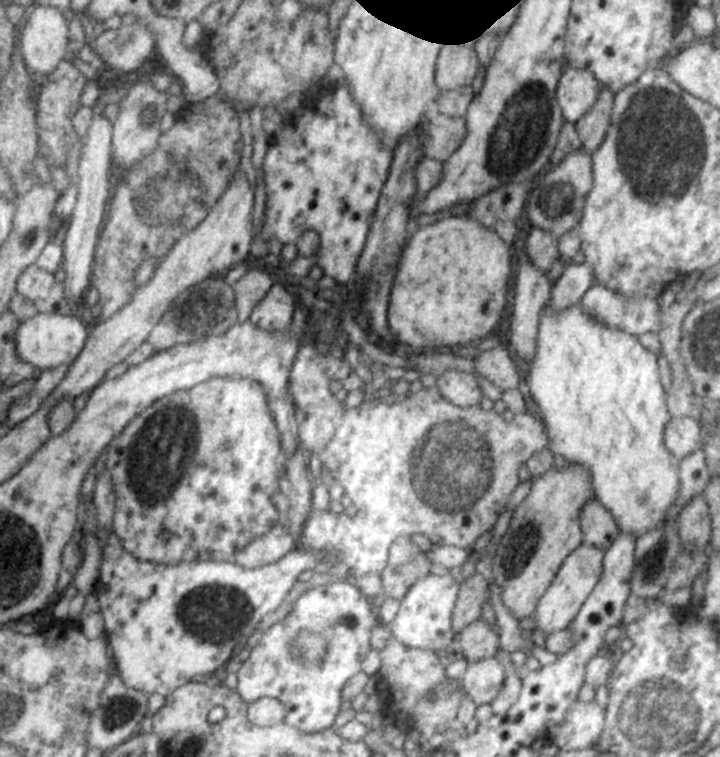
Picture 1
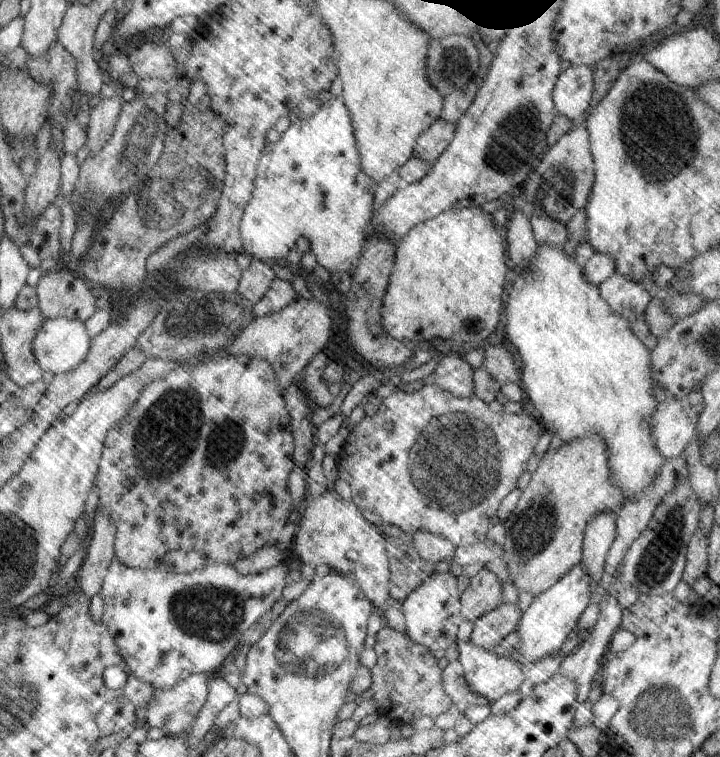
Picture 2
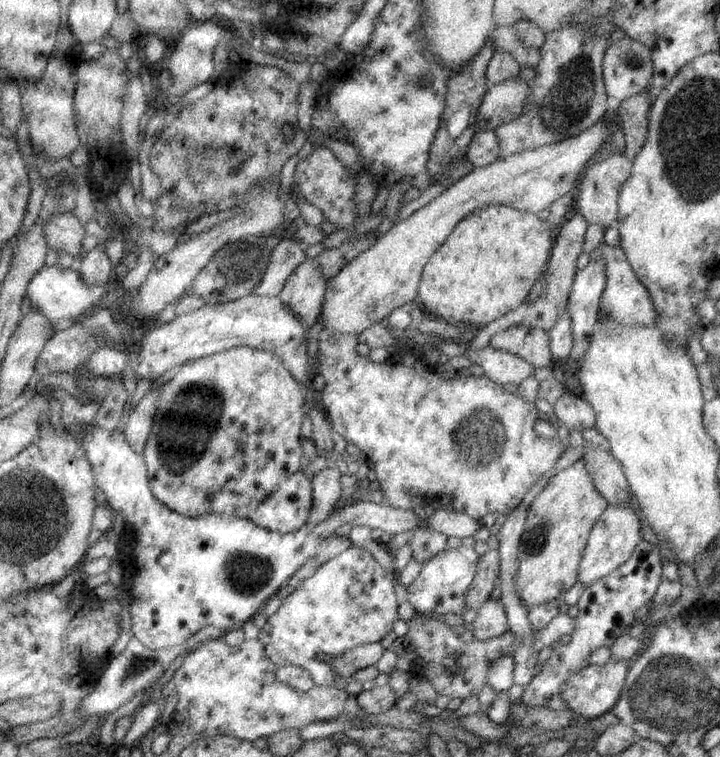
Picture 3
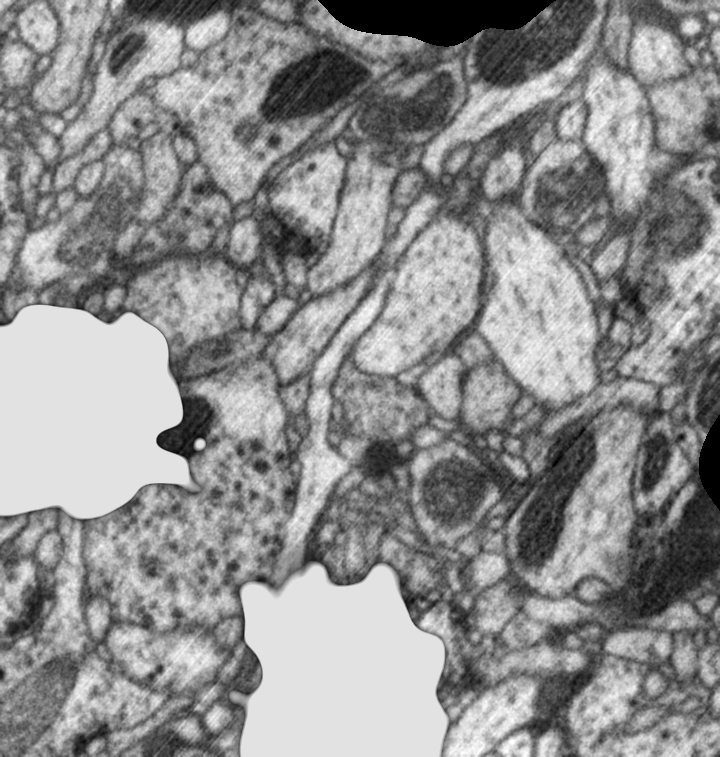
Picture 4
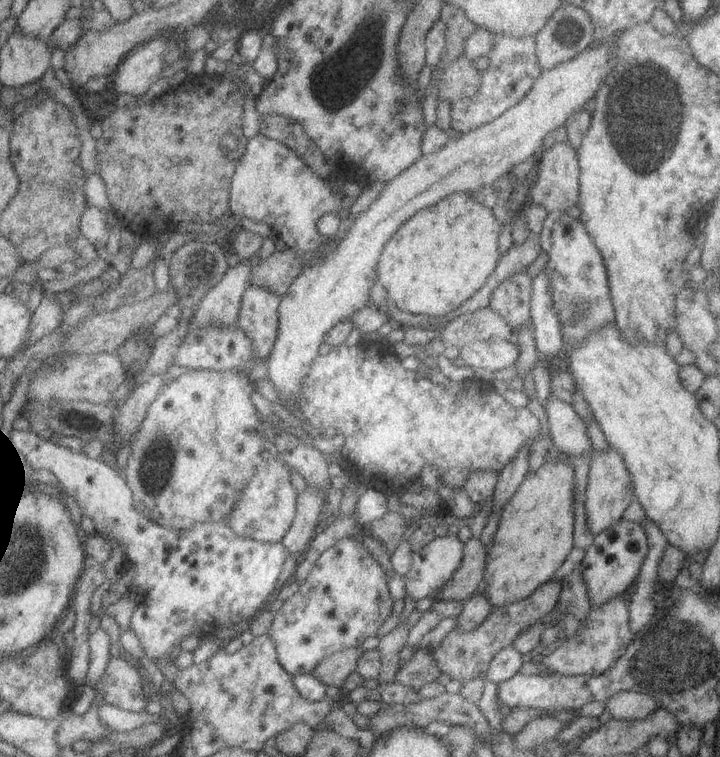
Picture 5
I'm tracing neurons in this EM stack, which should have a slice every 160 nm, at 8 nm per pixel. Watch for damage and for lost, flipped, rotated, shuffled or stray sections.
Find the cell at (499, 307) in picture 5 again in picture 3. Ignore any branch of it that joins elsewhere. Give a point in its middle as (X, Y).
(544, 314)

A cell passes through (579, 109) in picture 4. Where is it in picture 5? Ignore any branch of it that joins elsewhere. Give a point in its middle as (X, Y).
(570, 30)

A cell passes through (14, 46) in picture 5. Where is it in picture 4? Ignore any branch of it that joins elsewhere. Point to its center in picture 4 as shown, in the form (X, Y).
(39, 28)

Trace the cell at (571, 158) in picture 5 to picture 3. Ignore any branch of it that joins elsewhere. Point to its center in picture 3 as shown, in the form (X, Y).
(602, 182)

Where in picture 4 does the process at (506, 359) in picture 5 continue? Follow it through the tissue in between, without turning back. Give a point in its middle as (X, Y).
(440, 386)

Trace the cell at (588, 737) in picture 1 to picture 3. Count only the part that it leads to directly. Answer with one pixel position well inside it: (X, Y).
(593, 692)

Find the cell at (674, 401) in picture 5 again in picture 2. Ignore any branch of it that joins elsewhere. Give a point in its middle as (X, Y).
(586, 371)

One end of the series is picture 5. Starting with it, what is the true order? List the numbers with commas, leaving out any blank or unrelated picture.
5, 3, 1, 2, 4

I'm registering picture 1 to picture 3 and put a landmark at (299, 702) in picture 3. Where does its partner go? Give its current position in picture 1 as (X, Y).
(279, 740)

